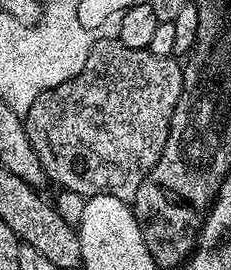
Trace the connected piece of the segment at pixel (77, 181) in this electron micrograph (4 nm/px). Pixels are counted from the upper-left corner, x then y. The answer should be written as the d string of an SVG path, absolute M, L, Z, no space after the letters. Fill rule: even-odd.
M115 38L103 40L102 42L94 42L94 46L88 51L86 66L83 70L74 78L70 78L50 90L38 94L38 98L34 98L30 110L23 113L24 129L30 138L30 144L34 146L34 152L38 154L38 160L42 162L45 177L49 181L53 180L54 183L61 184L59 187L63 191L76 192L79 196L85 198L89 196L113 196L125 202L135 201L142 182L150 174L150 170L158 162L158 158L166 146L170 122L172 121L174 110L178 106L178 98L182 94L183 85L184 69L179 59L173 58L172 56L159 56L148 51L147 48L122 46L122 42Z

